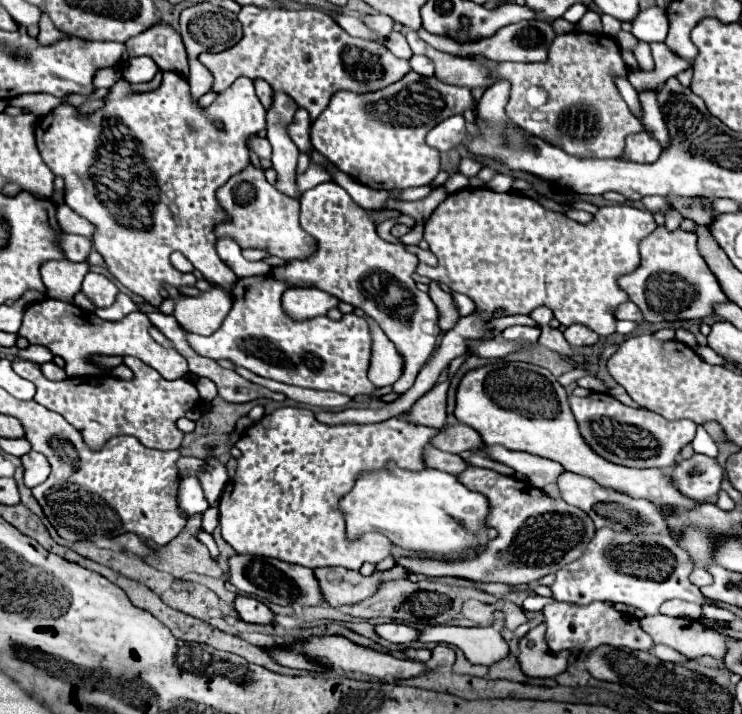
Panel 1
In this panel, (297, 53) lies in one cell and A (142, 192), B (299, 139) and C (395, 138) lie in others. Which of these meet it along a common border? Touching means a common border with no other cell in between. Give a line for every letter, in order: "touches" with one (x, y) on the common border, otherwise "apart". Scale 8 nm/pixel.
A: touches (235, 80)
B: touches (307, 112)
C: touches (358, 92)

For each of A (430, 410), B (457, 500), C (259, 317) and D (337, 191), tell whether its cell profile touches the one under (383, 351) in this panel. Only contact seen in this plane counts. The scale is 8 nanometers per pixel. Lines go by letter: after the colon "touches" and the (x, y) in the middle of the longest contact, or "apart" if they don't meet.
A: apart
B: apart
C: touches (370, 354)
D: touches (393, 345)

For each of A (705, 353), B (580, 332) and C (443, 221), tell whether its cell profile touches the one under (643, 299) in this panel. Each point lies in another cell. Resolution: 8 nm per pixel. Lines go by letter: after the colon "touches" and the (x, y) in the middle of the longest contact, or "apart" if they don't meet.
A: apart
B: apart
C: touches (635, 268)

